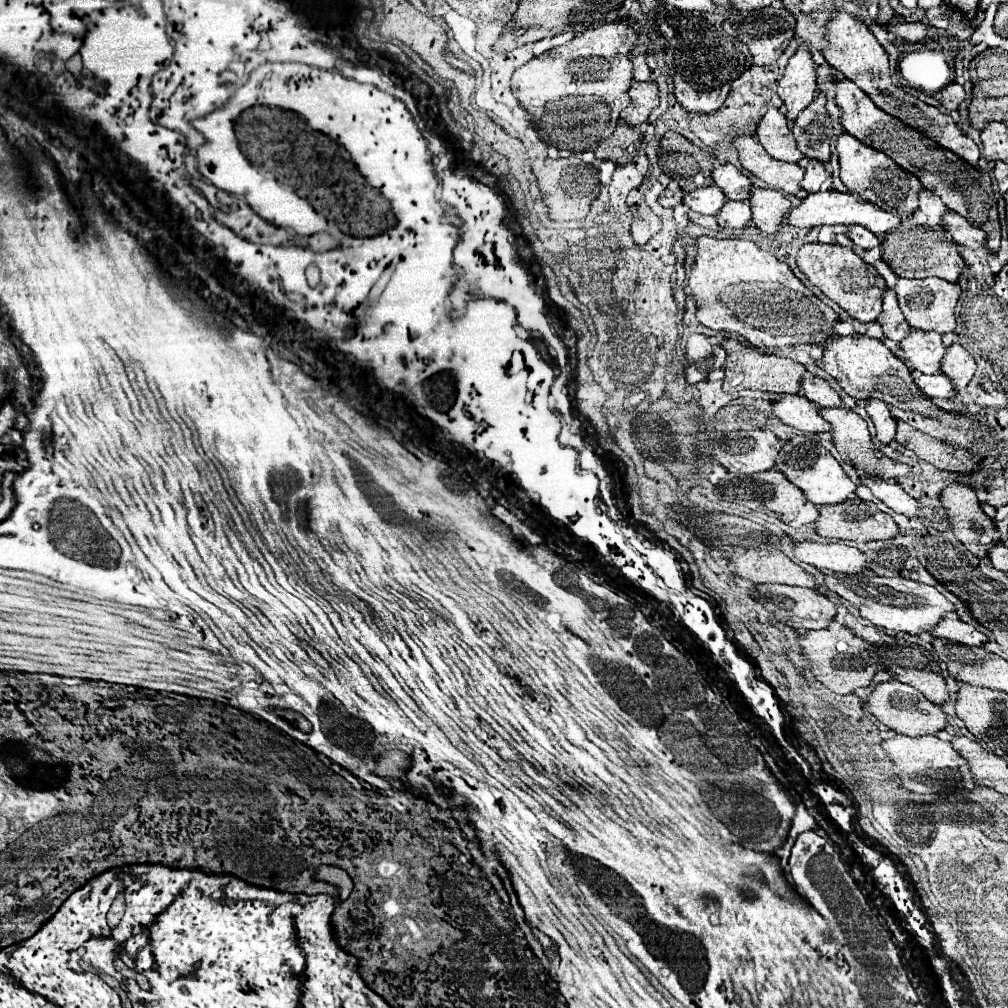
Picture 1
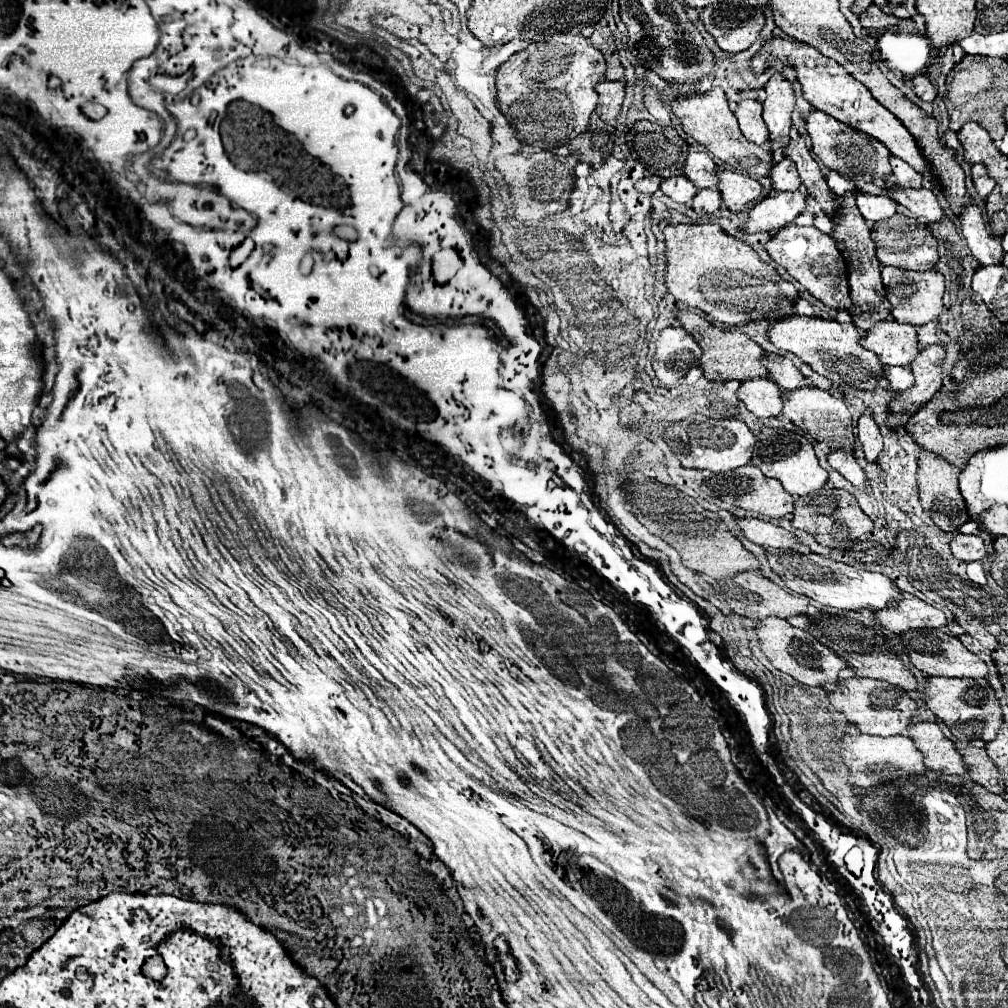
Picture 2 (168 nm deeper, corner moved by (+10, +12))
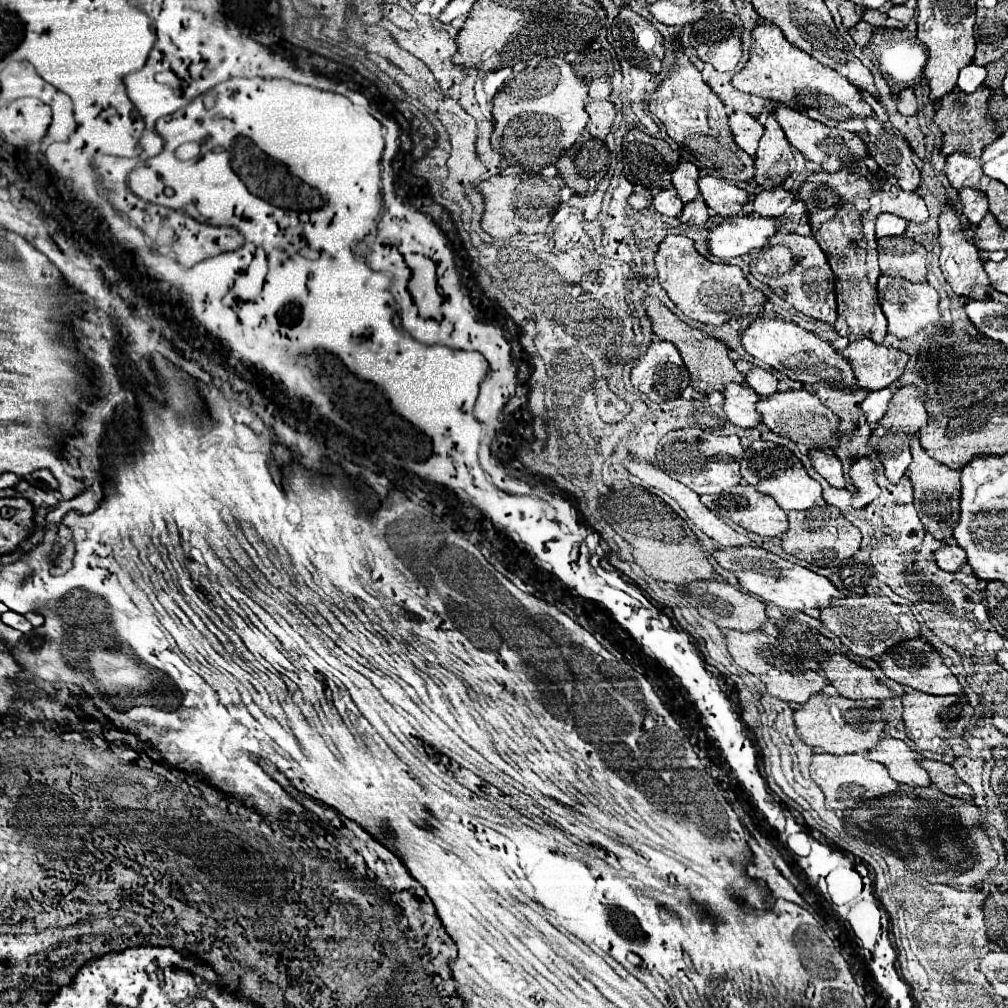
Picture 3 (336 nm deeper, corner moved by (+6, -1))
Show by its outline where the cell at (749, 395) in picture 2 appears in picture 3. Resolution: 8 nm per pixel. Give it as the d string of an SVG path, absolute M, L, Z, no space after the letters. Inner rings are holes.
M730 384L724 388L724 412L730 422L742 428L756 428L762 424L762 418L758 418L758 398L760 394L754 392L746 384Z

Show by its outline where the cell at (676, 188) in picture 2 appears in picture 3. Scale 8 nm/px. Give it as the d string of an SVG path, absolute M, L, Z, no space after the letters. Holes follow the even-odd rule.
M674 188L658 190L652 204L664 216L678 216L678 214L682 214L682 206L684 206L682 200L678 198L678 192Z

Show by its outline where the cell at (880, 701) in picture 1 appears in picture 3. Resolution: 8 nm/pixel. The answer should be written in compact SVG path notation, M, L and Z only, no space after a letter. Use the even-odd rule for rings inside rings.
M812 696L806 704L796 706L796 726L798 732L802 734L804 742L812 744L818 752L830 752L830 754L858 754L864 750L870 750L870 746L878 746L878 742L884 738L884 728L886 722L876 720L876 722L862 722L848 720L848 714L856 708L856 700L848 700L842 696L830 696L830 698L822 698L822 696Z

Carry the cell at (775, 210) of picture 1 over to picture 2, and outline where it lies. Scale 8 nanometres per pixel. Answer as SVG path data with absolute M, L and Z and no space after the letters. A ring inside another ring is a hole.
M720 169L718 171L718 191L722 195L724 205L730 211L740 213L740 211L752 207L760 199L762 185L744 173Z

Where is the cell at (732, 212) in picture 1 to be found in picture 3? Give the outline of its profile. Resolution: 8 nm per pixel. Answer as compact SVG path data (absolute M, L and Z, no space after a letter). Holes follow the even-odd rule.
M696 198L690 204L684 204L680 220L682 224L688 224L688 226L704 226L710 220L706 202L702 198Z

